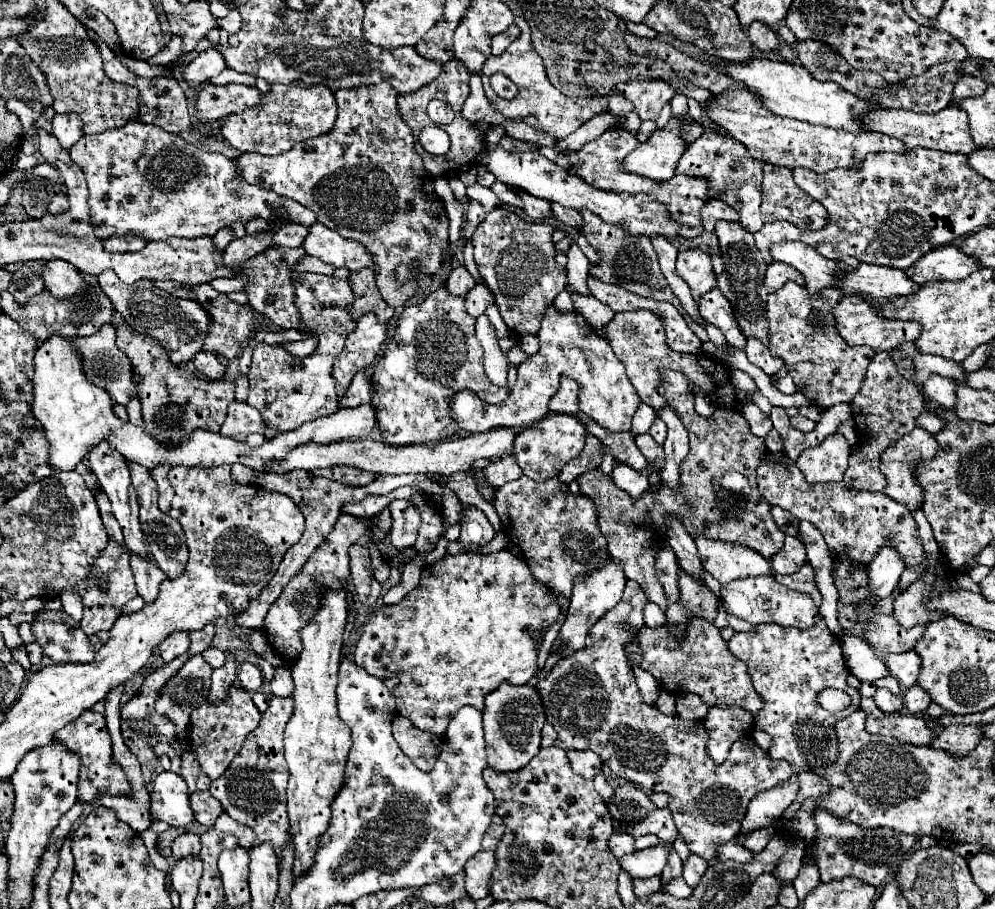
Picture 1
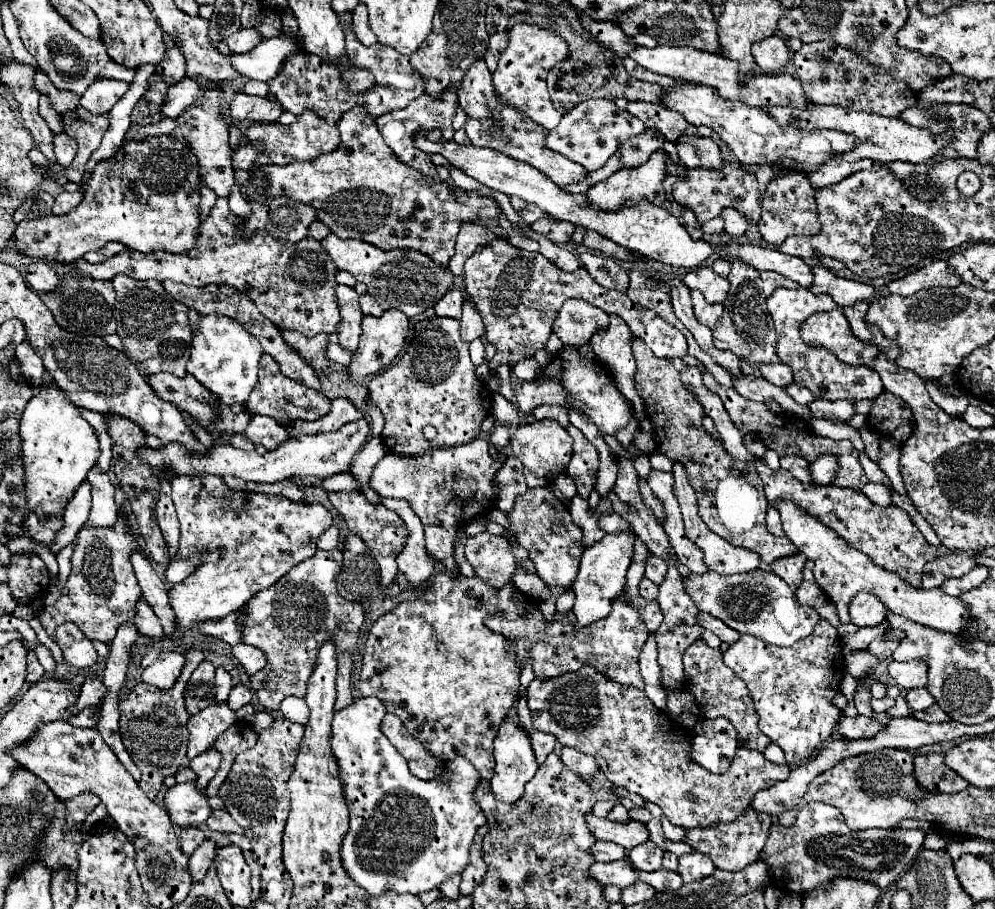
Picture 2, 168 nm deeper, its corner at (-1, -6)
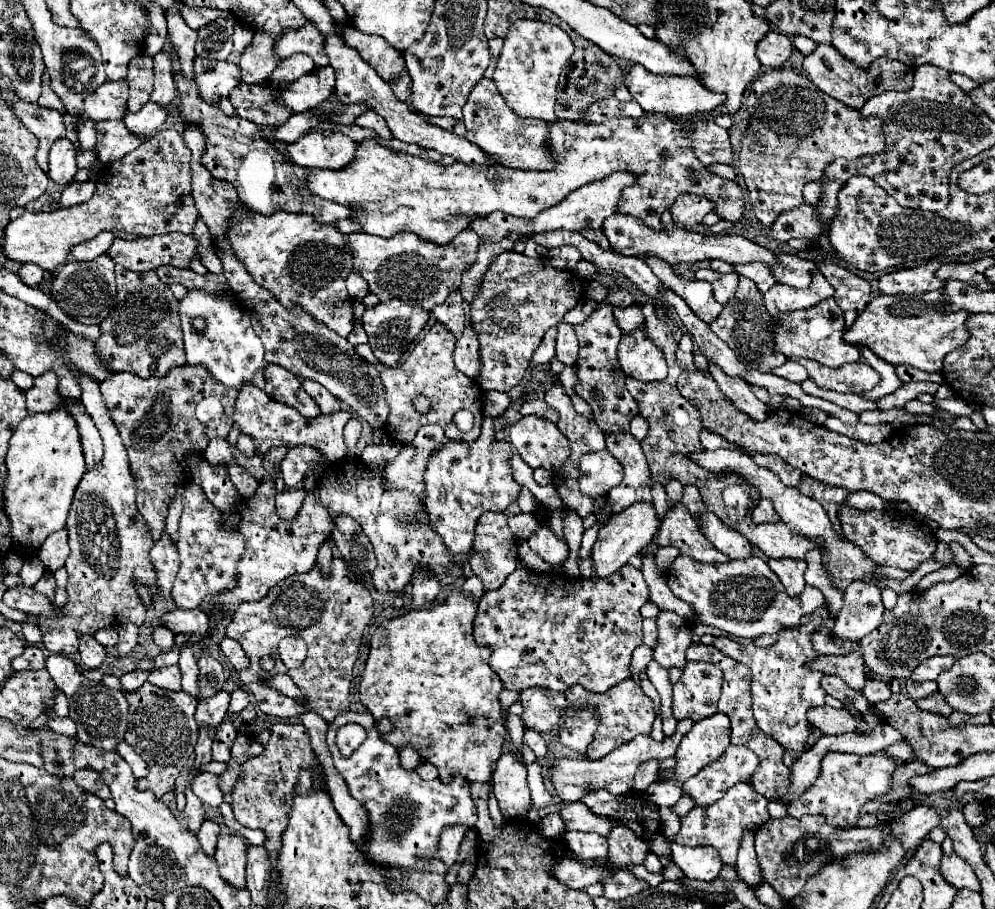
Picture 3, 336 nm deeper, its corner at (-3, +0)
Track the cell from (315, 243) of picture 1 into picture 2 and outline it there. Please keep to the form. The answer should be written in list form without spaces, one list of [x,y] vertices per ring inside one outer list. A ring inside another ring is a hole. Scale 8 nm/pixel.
[[[328,234],[320,244],[332,258],[336,268],[350,272],[358,282],[364,282],[368,286],[368,294],[374,296],[384,310],[394,308],[410,318],[434,306],[454,282],[454,276],[448,268],[438,268],[438,264],[434,264],[428,256],[420,252],[384,252],[374,244],[362,240],[342,240],[336,234]]]

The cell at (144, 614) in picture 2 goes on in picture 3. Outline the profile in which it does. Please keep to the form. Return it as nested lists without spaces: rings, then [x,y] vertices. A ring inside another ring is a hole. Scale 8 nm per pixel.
[[[156,626],[156,628],[154,628],[154,634],[152,634],[152,640],[154,640],[160,648],[170,650],[170,648],[174,646],[174,632],[168,630],[168,628],[164,628],[164,626]]]

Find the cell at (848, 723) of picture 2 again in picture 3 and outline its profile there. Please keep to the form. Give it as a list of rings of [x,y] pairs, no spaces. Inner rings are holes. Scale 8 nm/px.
[[[820,706],[808,710],[808,724],[820,730],[822,734],[844,734],[854,732],[860,724],[860,718],[852,716],[846,708],[834,710],[830,706]]]

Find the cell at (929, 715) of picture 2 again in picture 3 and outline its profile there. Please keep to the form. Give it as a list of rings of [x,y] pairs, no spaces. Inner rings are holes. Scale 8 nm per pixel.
[[[934,692],[932,696],[926,696],[926,698],[920,698],[916,700],[916,704],[926,710],[926,712],[932,712],[932,714],[940,714],[940,716],[950,716],[952,714],[952,708],[948,706],[948,702],[944,700],[944,696],[940,692]]]

